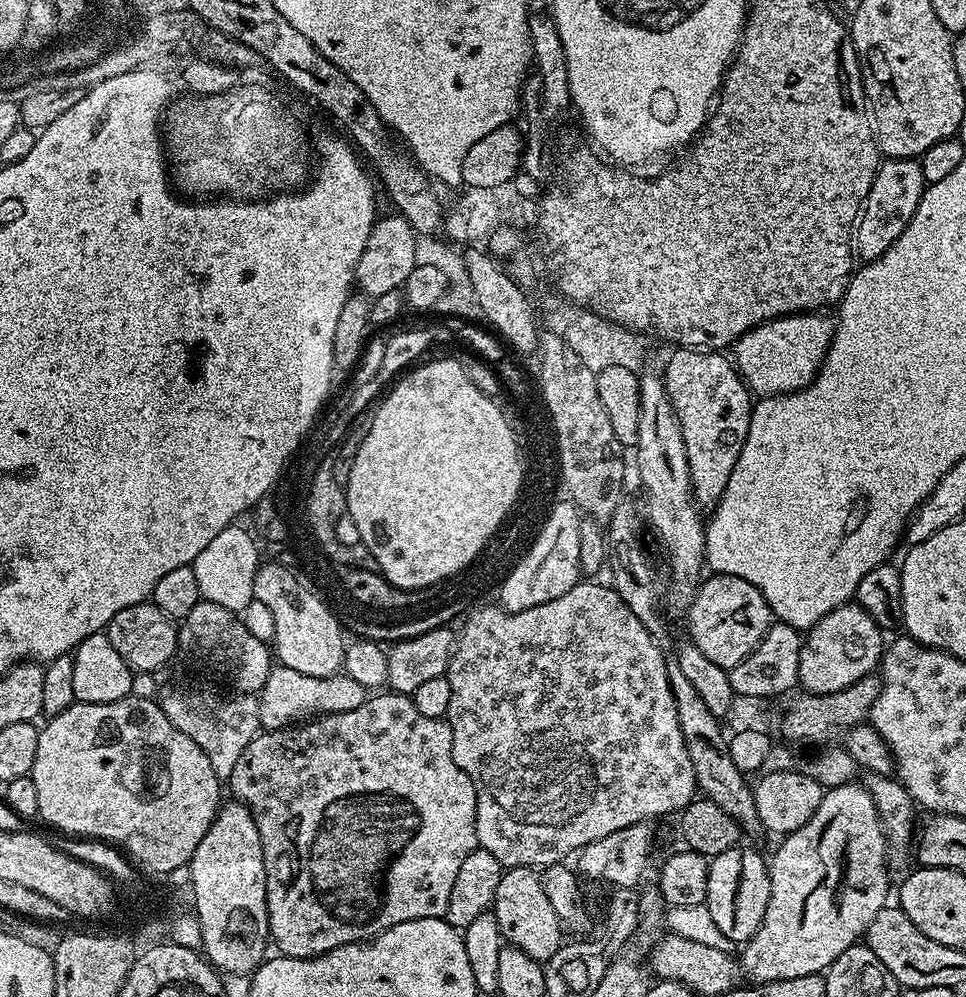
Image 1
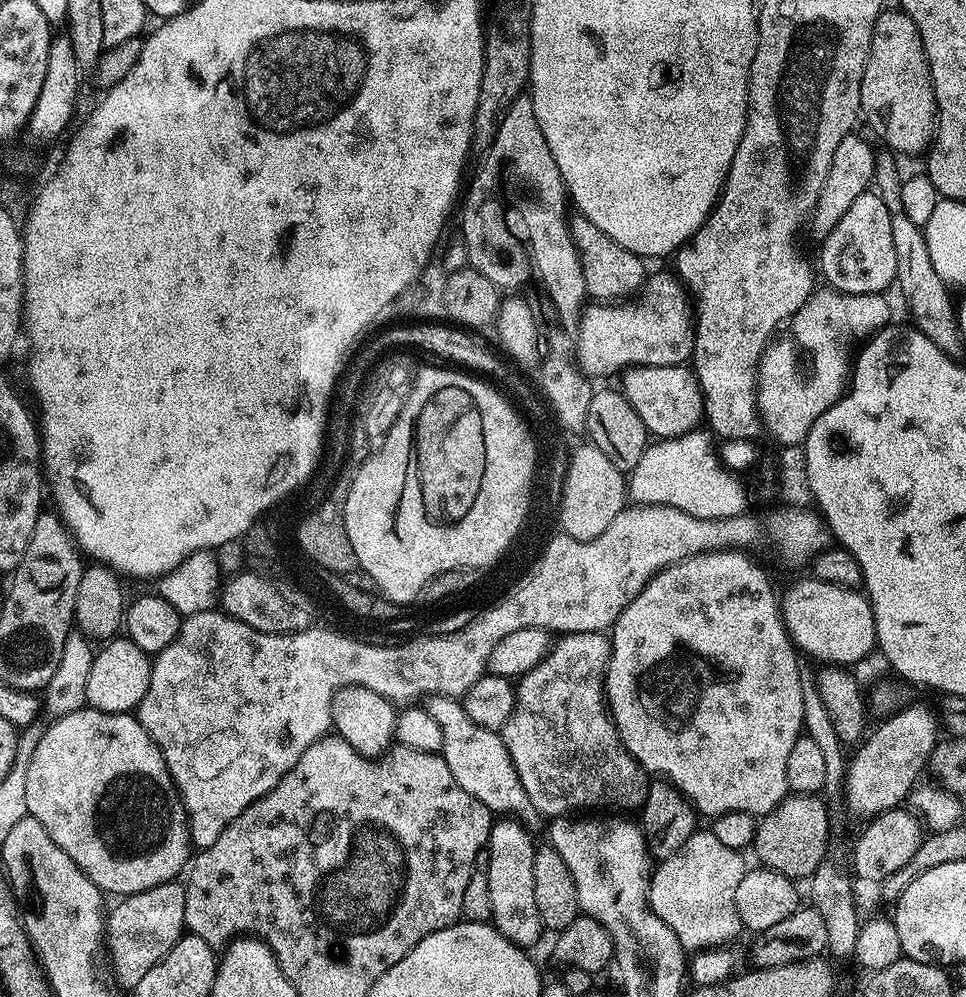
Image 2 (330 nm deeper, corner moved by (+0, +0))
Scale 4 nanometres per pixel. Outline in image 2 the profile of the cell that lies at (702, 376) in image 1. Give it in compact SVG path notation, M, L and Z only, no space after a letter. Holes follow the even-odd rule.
M684 364L674 366L654 366L653 368L630 368L623 373L624 397L638 410L638 418L656 438L681 436L687 432L697 431L705 419L704 395L696 373Z

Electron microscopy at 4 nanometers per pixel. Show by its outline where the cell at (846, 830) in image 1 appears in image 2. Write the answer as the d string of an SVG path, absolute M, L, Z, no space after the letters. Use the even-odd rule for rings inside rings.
M922 704L901 707L885 720L888 721L878 725L873 732L871 729L867 739L853 751L857 752L848 764L842 795L847 811L856 816L871 818L901 807L917 787L916 779L923 768L925 771L938 743L937 717L933 709L931 712Z

